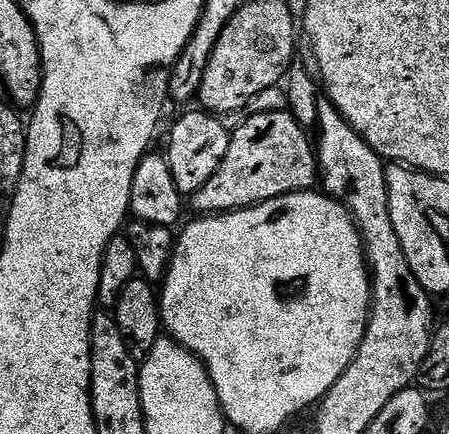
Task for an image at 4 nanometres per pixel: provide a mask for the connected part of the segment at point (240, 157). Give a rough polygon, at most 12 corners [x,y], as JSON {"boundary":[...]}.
{"boundary":[[289,109],[231,133],[199,215],[315,189],[318,156]]}

